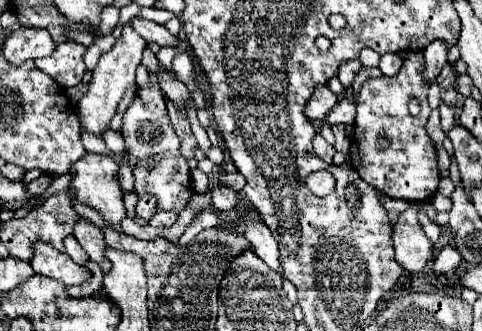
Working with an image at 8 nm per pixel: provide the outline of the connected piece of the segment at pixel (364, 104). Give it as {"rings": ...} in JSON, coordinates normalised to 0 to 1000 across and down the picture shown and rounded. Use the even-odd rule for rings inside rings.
{"rings":[[[849,157],[840,169],[828,224],[757,242],[741,296],[741,356],[724,465],[732,508],[766,562],[774,562],[782,580],[799,592],[828,598],[840,610],[894,604],[915,544],[907,508],[902,435],[882,393],[894,320],[886,308],[890,254],[878,236],[878,199],[882,199],[878,157]],[[853,290],[869,290],[873,302],[869,350],[853,350],[844,332],[844,302]],[[790,417],[807,423],[803,447],[786,441]]]}

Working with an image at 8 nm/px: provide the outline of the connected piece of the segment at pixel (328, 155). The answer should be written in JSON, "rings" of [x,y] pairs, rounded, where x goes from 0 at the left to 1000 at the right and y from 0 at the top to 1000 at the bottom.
{"rings":[[[654,405],[654,417],[649,417],[649,447],[654,447],[654,465],[658,465],[666,483],[674,483],[674,489],[687,489],[687,483],[691,483],[695,447],[683,441],[683,435],[666,417],[666,405]]]}

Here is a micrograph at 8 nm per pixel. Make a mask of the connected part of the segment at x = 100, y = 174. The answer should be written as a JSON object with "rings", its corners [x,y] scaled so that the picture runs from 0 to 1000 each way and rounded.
{"rings":[[[180,465],[176,477],[168,477],[168,489],[160,489],[160,502],[147,508],[147,520],[156,526],[147,562],[160,574],[164,610],[201,634],[210,647],[210,659],[222,671],[222,683],[230,683],[239,701],[259,713],[259,701],[251,695],[251,665],[263,653],[263,634],[259,634],[259,616],[251,598],[251,568],[243,550],[243,514],[247,514],[247,502],[230,471]]]}

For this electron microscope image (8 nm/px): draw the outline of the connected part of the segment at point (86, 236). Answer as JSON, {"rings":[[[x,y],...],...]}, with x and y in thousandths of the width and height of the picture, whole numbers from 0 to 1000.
{"rings":[[[164,665],[156,677],[156,719],[160,731],[172,743],[172,755],[180,761],[185,785],[201,792],[210,822],[222,828],[230,816],[230,798],[226,798],[226,779],[218,773],[218,725],[205,701],[201,683],[193,683],[185,665]]]}

